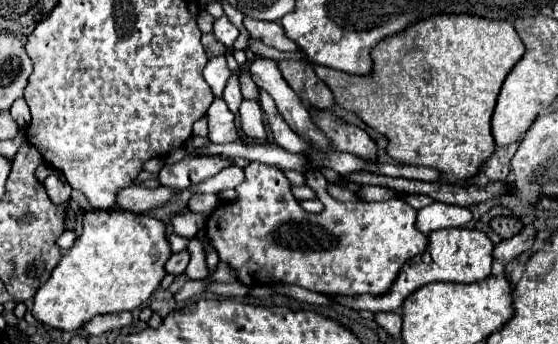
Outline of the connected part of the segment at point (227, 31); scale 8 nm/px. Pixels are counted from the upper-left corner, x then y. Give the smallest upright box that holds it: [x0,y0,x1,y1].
[213,17,239,45]

